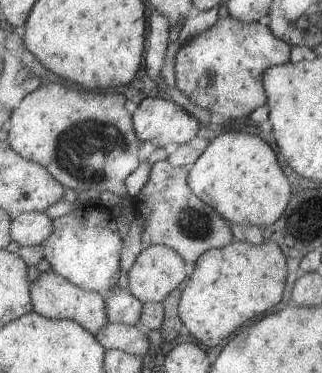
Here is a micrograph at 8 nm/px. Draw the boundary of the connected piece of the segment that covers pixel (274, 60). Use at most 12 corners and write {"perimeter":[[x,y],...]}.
{"perimeter":[[228,16],[184,42],[176,88],[236,120],[267,104],[292,45]]}

